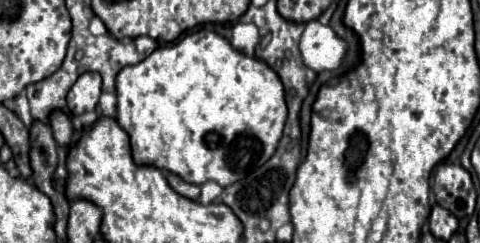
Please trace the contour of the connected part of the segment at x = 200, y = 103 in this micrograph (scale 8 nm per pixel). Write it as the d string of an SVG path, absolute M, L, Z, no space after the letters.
M196 31L190 33L182 39L178 39L174 45L170 47L158 47L154 53L150 53L144 61L136 63L136 65L128 65L126 69L122 69L116 77L116 95L118 95L118 115L116 121L118 125L128 133L130 143L132 143L132 155L136 163L146 163L146 165L154 165L158 169L168 169L176 175L180 175L184 181L190 181L194 185L202 185L206 181L216 181L220 187L228 187L240 179L244 179L252 169L262 167L276 151L278 141L282 137L282 129L286 123L286 115L288 115L288 107L284 101L284 85L280 81L280 77L260 59L248 57L240 51L236 51L228 39L224 39L222 35L214 33L214 31Z

